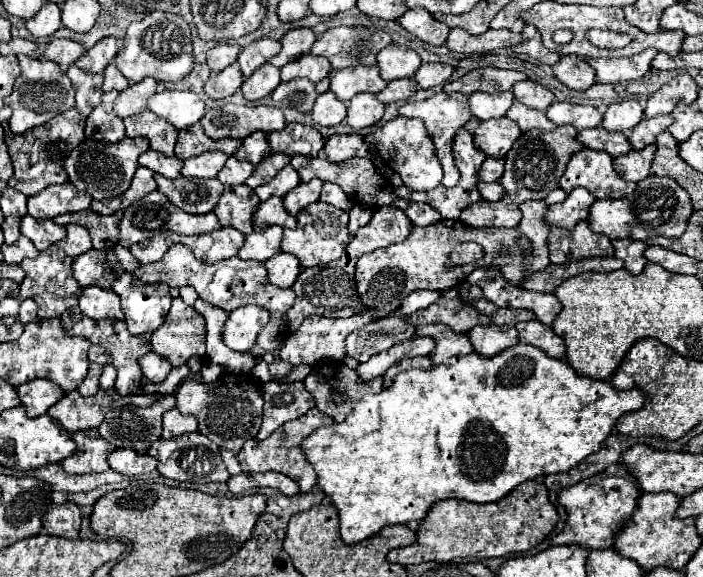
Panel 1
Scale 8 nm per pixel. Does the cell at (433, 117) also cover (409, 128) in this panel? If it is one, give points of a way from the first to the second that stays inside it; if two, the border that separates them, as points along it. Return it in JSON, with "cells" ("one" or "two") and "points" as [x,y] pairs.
{"cells":"two","points":[[399,116],[418,118],[424,122],[434,142],[435,156],[438,158],[443,169],[440,186]]}

